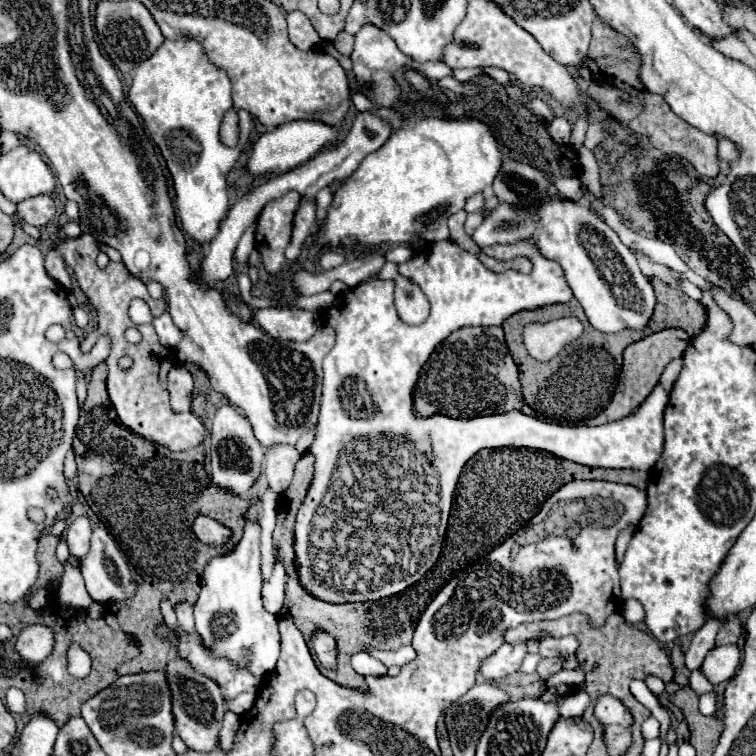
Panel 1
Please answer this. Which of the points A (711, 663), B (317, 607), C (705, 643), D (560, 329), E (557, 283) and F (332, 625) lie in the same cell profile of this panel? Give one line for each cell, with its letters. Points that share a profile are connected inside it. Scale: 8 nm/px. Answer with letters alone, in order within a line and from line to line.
A
B F
C
D
E

